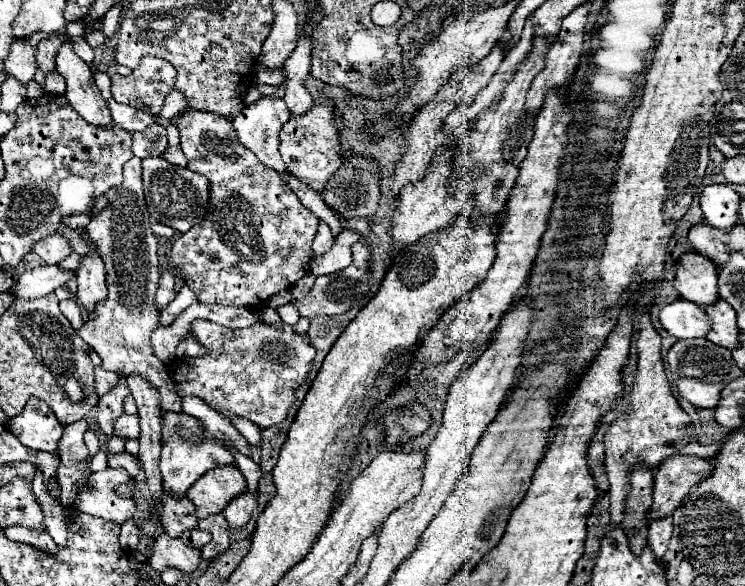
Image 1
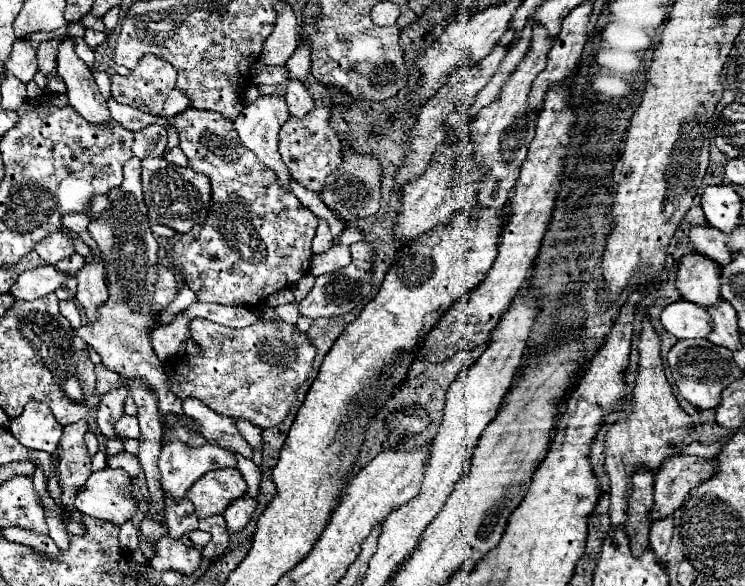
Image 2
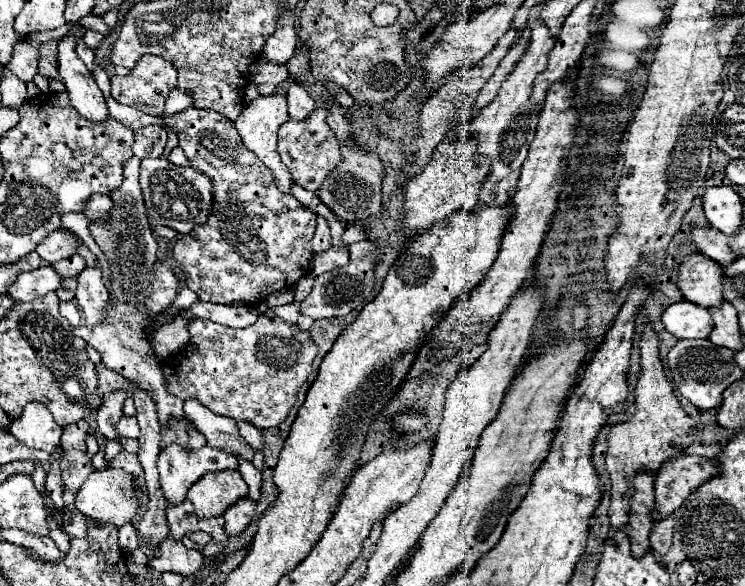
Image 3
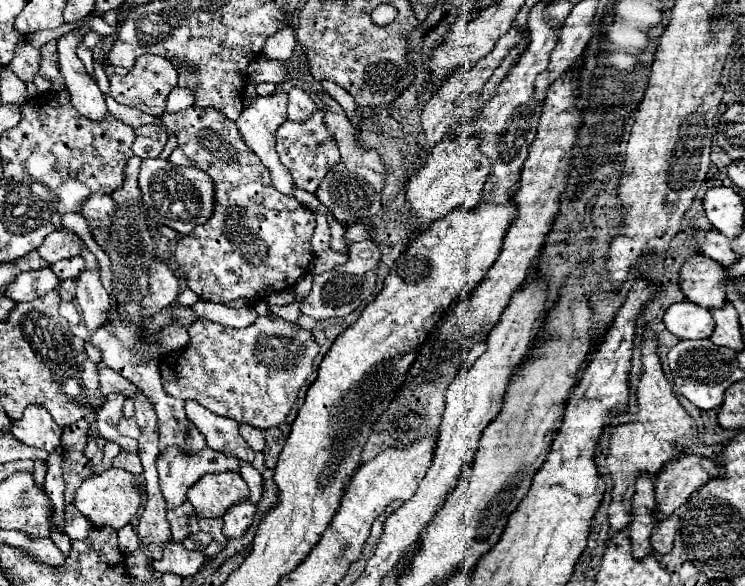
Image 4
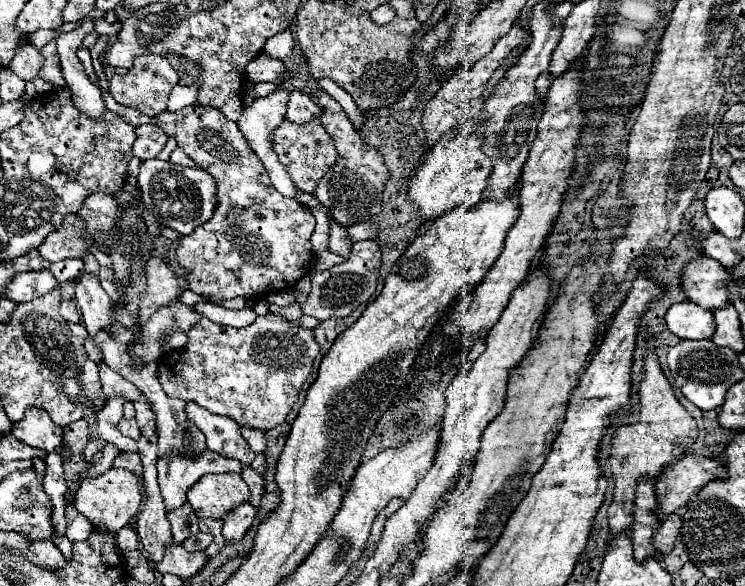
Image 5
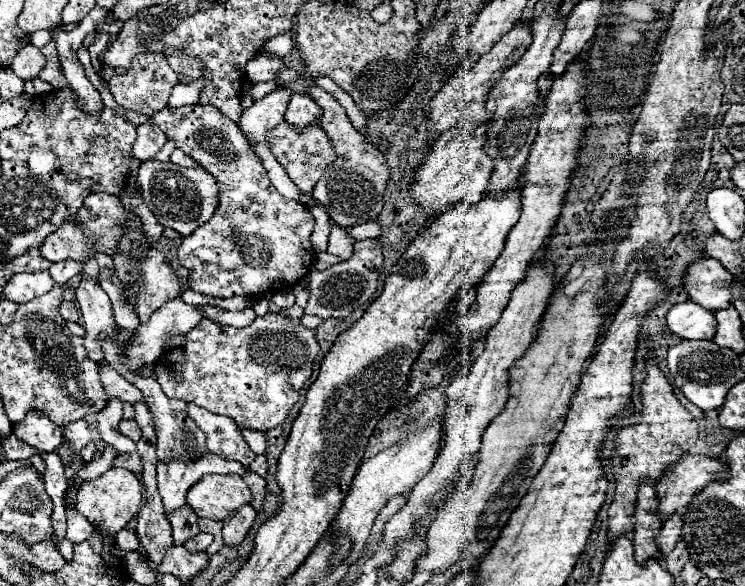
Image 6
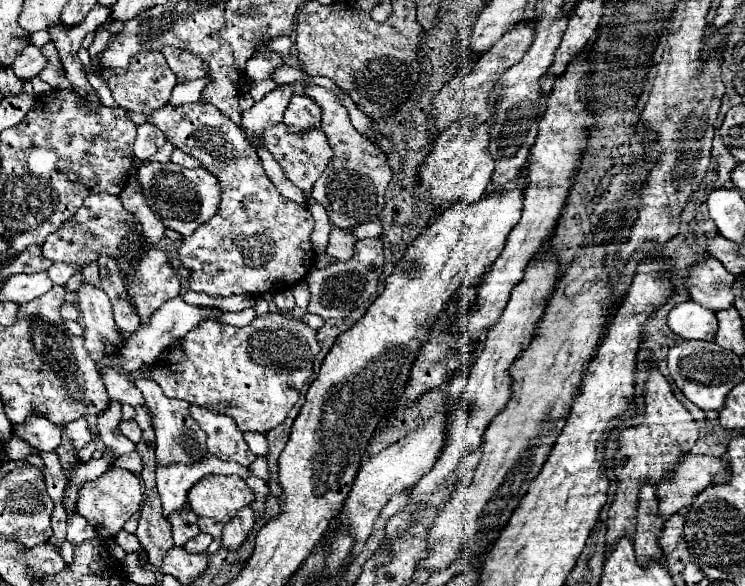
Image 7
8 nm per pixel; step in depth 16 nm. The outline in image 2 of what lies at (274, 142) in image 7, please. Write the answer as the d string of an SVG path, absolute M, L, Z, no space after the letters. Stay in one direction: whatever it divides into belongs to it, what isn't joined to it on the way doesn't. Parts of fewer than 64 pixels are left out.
M318 106L306 116L306 120L290 118L286 124L282 124L278 134L278 152L282 156L282 162L288 166L296 182L300 182L304 188L314 192L322 188L326 176L334 172L336 166L340 166L342 162L340 140L336 138L336 132L332 132L332 128L328 126L328 116L330 116L330 108Z

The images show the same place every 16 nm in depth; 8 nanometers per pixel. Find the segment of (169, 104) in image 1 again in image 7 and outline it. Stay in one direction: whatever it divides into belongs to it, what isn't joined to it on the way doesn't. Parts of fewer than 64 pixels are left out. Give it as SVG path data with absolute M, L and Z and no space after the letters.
M198 78L198 80L192 80L192 82L178 82L172 90L170 104L180 106L180 104L186 104L186 102L198 102L200 92L204 90L204 84L208 84L208 78Z

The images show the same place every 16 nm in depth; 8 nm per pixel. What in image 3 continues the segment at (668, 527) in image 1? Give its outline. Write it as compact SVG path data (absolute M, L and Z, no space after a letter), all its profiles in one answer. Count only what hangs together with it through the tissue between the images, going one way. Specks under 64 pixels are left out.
M668 516L666 520L660 520L654 524L652 534L650 534L650 546L658 556L664 556L670 546L672 546L672 536L674 536L674 522L678 522L678 518L674 520L674 516Z

